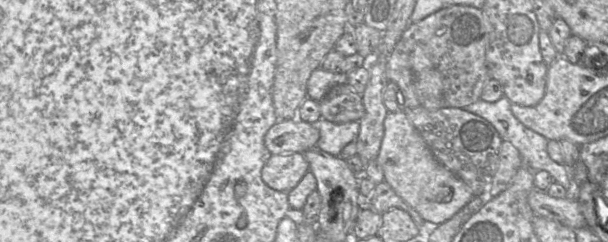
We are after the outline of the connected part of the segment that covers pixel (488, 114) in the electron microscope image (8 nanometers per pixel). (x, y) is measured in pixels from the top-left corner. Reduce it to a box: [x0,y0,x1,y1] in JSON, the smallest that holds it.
[464,96,574,196]

